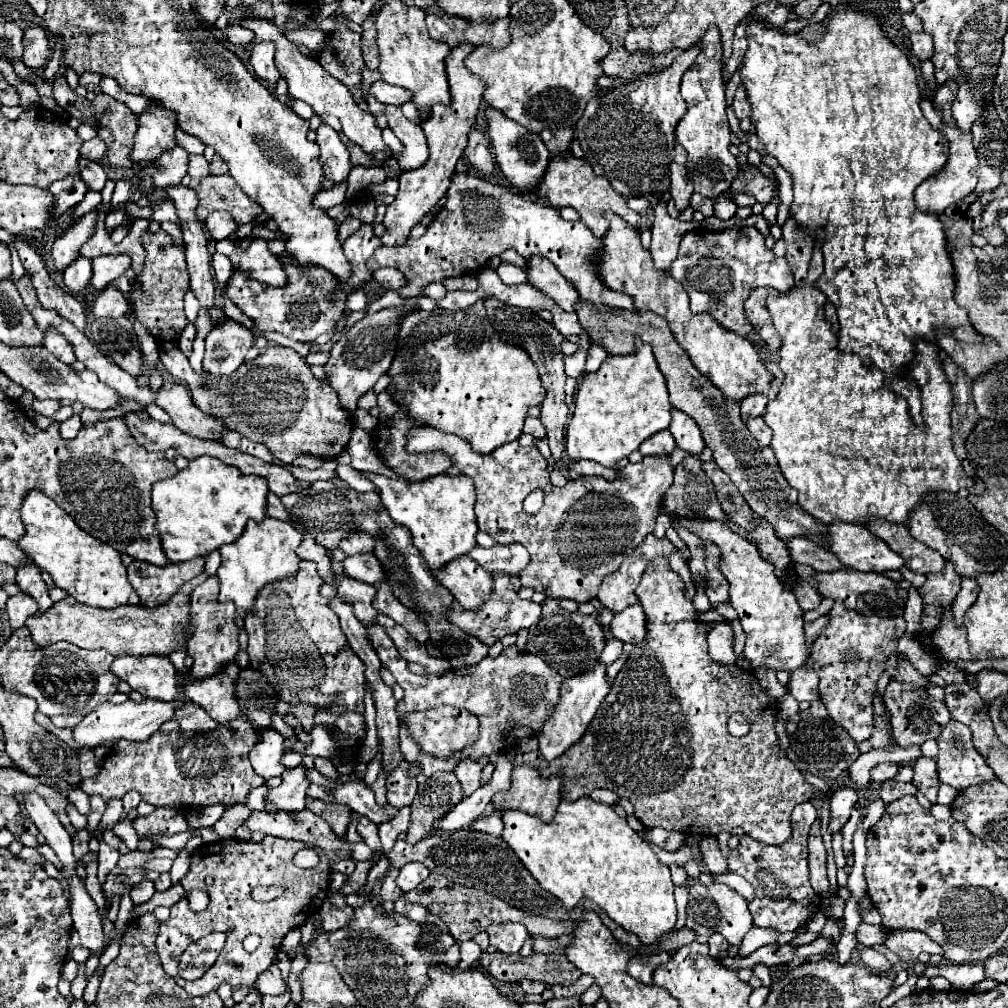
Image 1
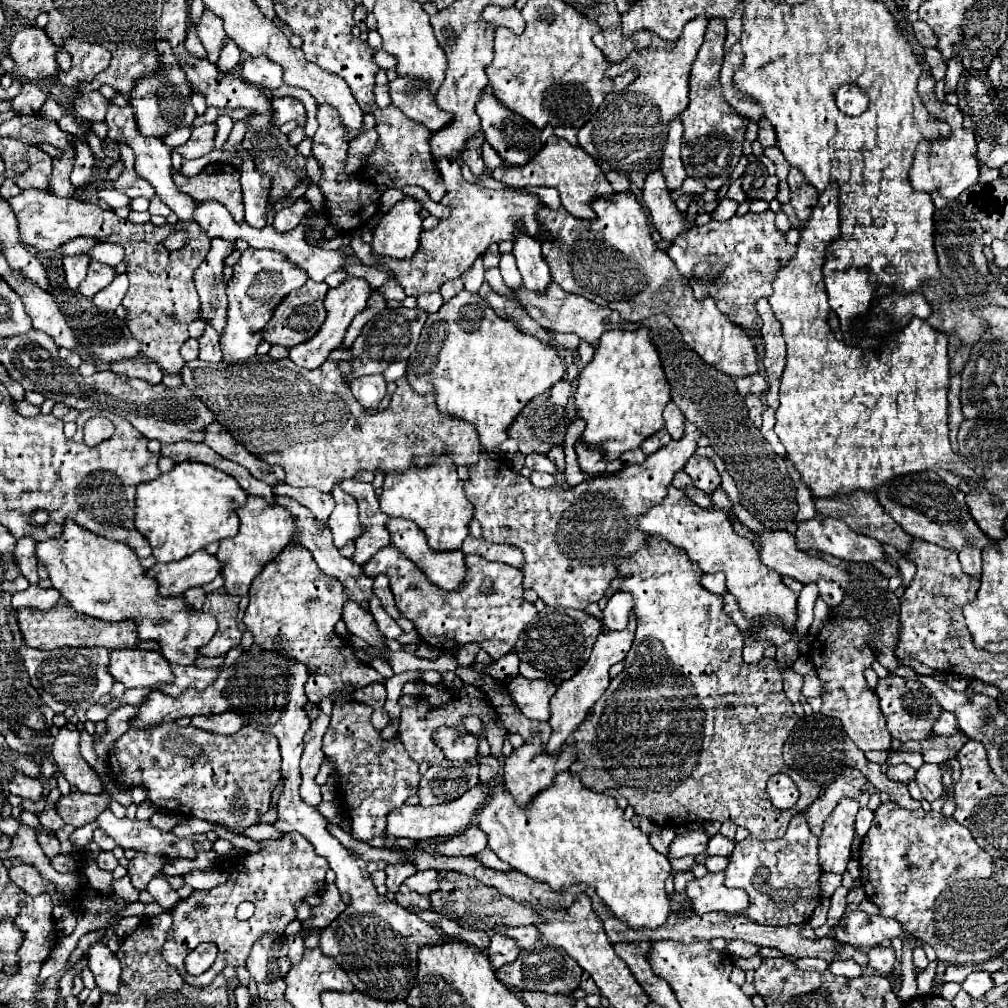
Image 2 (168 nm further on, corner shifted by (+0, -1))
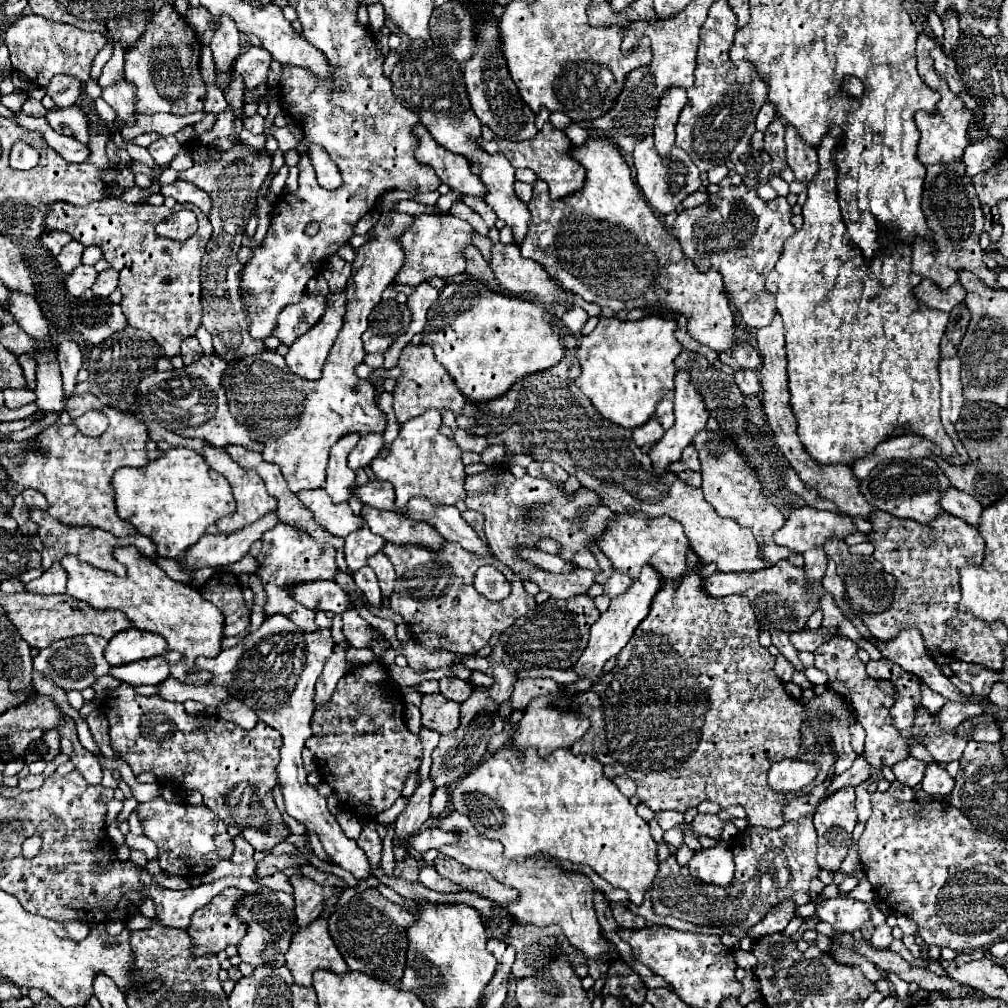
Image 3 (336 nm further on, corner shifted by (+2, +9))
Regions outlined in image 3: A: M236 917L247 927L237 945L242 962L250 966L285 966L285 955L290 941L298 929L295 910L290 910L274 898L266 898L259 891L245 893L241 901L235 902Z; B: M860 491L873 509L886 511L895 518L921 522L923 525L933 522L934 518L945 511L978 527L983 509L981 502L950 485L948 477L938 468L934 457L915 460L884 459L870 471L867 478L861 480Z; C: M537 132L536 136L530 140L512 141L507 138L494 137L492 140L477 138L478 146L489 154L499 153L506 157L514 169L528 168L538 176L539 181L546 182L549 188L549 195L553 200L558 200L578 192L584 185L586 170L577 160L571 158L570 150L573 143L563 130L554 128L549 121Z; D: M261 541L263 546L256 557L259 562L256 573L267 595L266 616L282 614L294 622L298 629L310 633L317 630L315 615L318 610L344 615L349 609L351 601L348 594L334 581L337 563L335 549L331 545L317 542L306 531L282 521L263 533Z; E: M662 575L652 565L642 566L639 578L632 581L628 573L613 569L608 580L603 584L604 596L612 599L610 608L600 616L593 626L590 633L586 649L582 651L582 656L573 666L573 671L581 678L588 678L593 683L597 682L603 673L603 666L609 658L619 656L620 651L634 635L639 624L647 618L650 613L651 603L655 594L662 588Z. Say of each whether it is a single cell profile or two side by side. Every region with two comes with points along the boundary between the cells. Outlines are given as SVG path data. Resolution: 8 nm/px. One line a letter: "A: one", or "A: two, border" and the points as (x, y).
A: one
B: two, border (950, 486), (940, 495), (942, 511)
C: one
D: two, border (333, 580), (301, 581), (289, 590), (299, 603), (317, 610)
E: two, border (633, 581), (624, 592), (619, 593), (612, 599)

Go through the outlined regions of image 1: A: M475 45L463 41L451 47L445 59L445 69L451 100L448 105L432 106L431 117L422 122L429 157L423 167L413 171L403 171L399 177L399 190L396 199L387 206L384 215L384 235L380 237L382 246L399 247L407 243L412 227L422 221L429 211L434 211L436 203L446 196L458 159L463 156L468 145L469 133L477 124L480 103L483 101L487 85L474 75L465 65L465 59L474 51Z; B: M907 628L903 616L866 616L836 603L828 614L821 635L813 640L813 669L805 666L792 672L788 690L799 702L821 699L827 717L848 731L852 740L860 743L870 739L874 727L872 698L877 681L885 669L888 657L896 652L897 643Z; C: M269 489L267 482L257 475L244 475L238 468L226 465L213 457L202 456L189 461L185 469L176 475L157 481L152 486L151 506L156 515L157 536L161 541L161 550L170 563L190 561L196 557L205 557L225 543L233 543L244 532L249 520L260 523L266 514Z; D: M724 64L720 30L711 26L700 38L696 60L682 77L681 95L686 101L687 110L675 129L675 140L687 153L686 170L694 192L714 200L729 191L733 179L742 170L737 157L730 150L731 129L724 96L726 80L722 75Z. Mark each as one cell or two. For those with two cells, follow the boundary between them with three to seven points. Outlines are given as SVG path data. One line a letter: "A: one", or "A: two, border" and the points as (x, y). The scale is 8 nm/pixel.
A: one
B: two, border (813, 669), (819, 679), (819, 697)
C: one
D: one

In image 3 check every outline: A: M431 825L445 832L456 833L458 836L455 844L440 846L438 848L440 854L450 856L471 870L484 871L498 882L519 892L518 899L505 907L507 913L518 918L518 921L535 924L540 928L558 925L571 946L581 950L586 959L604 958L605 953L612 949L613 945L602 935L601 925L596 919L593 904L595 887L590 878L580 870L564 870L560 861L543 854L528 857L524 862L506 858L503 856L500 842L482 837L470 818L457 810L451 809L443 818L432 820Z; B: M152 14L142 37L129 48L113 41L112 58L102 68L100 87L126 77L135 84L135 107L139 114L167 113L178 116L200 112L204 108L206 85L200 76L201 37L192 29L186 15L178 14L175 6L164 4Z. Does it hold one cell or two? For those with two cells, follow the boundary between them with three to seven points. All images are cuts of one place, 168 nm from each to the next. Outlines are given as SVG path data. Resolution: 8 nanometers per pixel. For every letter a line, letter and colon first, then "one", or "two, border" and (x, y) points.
A: one
B: two, border (125, 48), (123, 55), (123, 73), (125, 76)

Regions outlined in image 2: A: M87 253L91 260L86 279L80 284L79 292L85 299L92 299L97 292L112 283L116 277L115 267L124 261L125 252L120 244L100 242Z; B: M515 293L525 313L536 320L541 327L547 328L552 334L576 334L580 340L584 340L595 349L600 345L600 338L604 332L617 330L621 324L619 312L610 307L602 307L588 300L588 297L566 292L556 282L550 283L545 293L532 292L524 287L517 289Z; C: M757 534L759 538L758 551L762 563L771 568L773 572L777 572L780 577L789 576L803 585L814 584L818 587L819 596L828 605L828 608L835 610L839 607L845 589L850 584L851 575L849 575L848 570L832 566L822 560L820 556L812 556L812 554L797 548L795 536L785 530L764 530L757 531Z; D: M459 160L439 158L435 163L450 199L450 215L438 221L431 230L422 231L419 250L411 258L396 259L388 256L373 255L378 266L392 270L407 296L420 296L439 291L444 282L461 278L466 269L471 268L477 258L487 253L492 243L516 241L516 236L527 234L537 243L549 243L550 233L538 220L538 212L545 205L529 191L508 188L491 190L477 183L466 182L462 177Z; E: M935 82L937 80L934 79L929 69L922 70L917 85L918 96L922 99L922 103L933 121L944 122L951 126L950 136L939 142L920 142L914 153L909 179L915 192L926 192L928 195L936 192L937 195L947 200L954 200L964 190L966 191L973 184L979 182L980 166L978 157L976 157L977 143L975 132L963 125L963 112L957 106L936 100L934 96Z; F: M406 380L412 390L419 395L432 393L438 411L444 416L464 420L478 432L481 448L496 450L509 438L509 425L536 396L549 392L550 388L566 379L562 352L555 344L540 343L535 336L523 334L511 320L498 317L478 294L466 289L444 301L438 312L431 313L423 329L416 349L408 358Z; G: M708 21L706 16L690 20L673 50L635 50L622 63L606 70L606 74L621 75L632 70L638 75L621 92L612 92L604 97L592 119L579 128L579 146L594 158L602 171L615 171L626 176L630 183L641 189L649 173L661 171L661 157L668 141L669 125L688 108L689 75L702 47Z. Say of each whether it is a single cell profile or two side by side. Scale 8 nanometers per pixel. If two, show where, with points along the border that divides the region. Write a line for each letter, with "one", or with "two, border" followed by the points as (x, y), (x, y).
A: two, border (91, 259), (97, 259), (114, 267)
B: one
C: one
D: one
E: one
F: one
G: one

